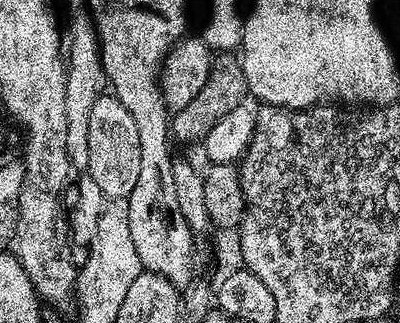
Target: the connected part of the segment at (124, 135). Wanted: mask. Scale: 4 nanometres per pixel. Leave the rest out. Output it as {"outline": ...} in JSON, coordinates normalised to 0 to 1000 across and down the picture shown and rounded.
{"outline":[[[265,288],[238,313],[238,337],[228,337],[228,498],[218,533],[220,551],[248,573],[248,585],[260,598],[265,616],[288,616],[295,622],[320,619],[328,585],[338,585],[338,560],[348,560],[348,399],[338,399],[333,356],[318,350],[293,297],[280,288]]]}

